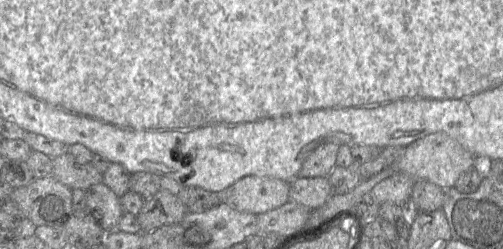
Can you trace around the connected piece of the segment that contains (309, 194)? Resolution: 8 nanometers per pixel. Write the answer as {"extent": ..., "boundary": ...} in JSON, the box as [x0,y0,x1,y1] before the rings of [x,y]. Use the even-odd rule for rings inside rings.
{"extent":[289,177,333,210],"boundary":[[[297,177],[290,182],[289,200],[315,210],[333,194],[329,178]]]}

